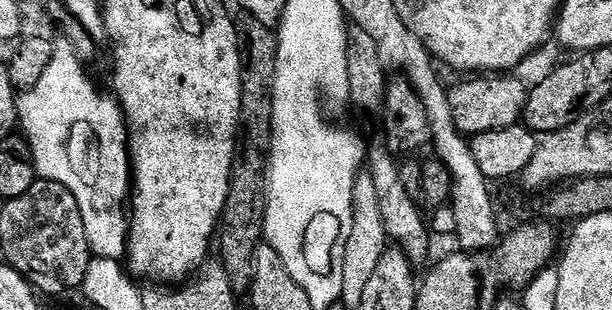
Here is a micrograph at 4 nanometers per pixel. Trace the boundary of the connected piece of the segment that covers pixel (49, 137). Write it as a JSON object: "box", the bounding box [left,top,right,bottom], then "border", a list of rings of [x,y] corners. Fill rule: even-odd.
{"box":[17,42,131,260],"border":[[[62,42],[60,46],[54,50],[51,57],[51,65],[47,65],[43,77],[39,77],[39,85],[35,85],[29,91],[20,92],[17,101],[17,122],[19,124],[20,134],[28,143],[31,153],[33,154],[33,164],[37,170],[38,176],[42,179],[50,179],[59,185],[63,185],[67,189],[71,189],[71,193],[75,193],[75,201],[79,201],[79,213],[83,213],[83,229],[87,233],[87,241],[89,242],[90,252],[99,259],[115,259],[124,260],[127,255],[129,245],[129,225],[130,216],[127,214],[127,200],[131,195],[131,160],[129,158],[129,145],[127,142],[127,128],[125,125],[125,117],[121,114],[121,108],[116,98],[101,95],[101,91],[95,84],[89,80],[89,75],[85,72],[86,64],[73,51],[70,43]]]}

